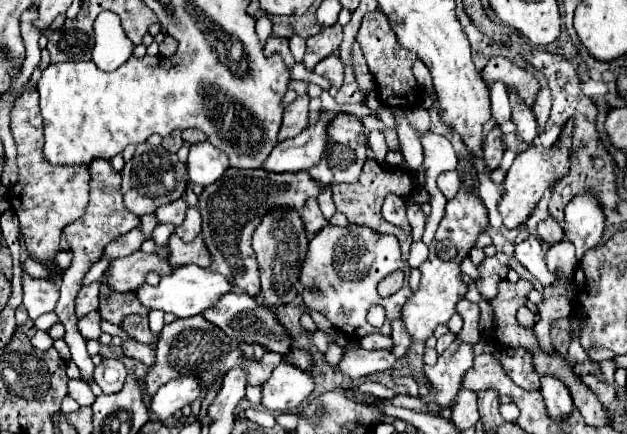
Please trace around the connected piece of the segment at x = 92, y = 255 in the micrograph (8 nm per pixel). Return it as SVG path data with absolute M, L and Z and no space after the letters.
M96 159L92 161L90 165L90 171L92 171L92 181L90 181L90 203L86 207L86 213L70 223L66 229L64 229L64 237L70 245L70 251L74 253L74 259L72 259L72 265L68 267L68 271L62 275L62 281L60 281L60 299L56 303L56 309L54 313L58 315L58 321L64 325L66 329L66 335L64 335L64 341L68 343L70 347L70 353L72 353L72 361L78 365L80 369L80 375L82 375L82 381L86 383L92 383L92 375L94 375L94 363L86 351L86 339L80 335L78 327L76 327L76 295L78 291L82 289L82 279L84 275L88 273L88 269L100 261L102 253L104 253L104 245L108 245L108 241L114 241L116 237L132 231L134 227L140 225L140 217L136 217L134 213L128 213L128 209L124 209L124 199L122 199L122 193L120 193L120 173L110 165L110 161L104 161L104 159Z

